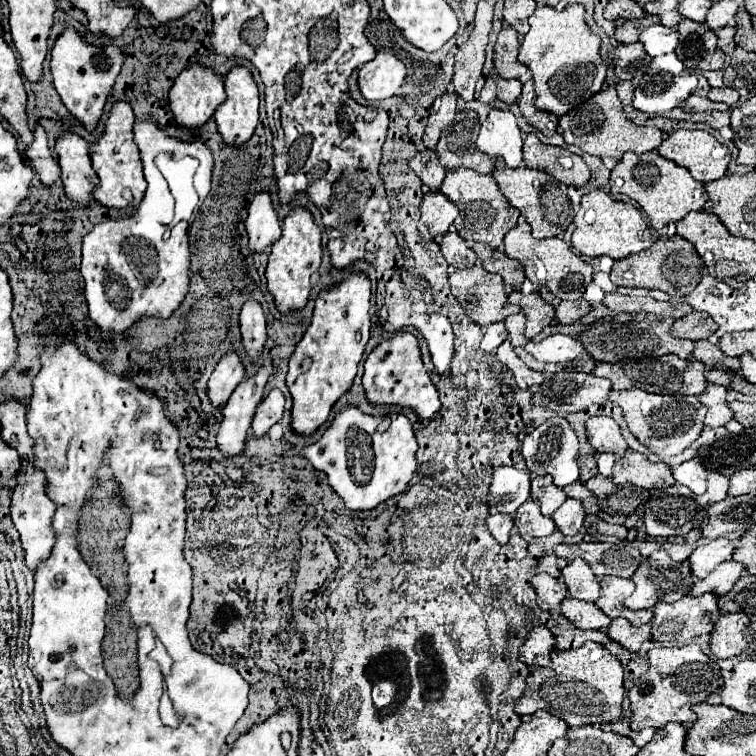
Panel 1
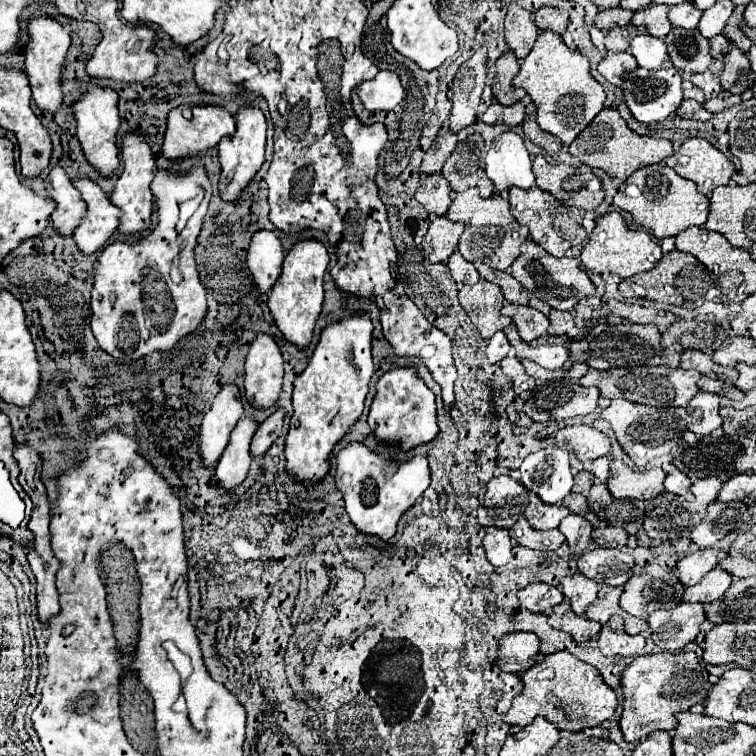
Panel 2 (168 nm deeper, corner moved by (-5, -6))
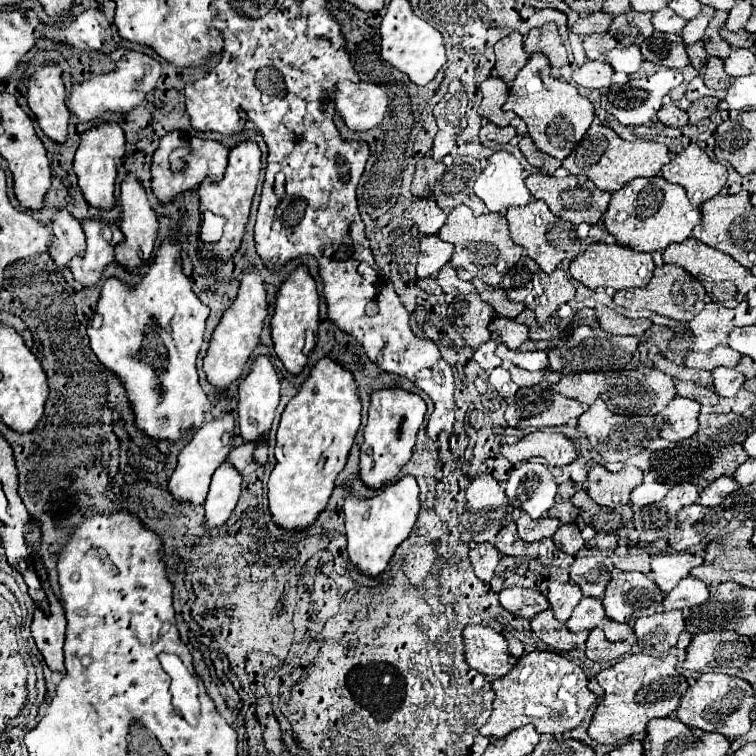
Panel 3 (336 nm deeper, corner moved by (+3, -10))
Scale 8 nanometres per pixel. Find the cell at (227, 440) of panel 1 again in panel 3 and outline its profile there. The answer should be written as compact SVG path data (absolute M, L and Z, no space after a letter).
M228 459L214 471L210 491L204 501L206 527L220 527L228 521L240 497L240 481L240 473L232 467L232 463L228 463Z

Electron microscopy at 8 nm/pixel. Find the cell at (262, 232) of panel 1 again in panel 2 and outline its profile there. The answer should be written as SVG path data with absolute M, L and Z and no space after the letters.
M258 231L252 237L246 265L254 277L258 293L264 295L272 289L282 269L282 245L274 231Z

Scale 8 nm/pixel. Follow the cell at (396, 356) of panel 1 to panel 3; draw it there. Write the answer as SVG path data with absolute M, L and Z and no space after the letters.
M400 387L380 389L372 393L368 425L364 429L364 443L360 449L360 479L368 487L380 487L386 481L394 481L400 469L410 461L418 429L426 413L426 403L420 395L408 393Z

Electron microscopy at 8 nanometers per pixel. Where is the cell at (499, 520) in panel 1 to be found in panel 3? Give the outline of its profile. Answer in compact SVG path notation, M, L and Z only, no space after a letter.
M474 543L470 549L470 561L476 571L476 577L488 583L500 561L500 551L492 543Z

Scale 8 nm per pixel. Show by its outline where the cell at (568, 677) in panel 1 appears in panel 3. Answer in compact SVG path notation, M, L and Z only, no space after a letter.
M532 651L522 655L516 667L492 683L496 691L494 711L480 733L486 737L506 737L510 731L532 723L538 733L558 735L580 727L586 711L598 701L598 697L588 689L588 679L582 667L564 659L554 651Z

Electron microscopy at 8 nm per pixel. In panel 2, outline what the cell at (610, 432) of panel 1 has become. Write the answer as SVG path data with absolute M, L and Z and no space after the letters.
M572 425L558 429L548 435L548 439L552 439L554 443L566 443L574 451L574 457L580 461L604 457L610 451L608 437L588 425Z

